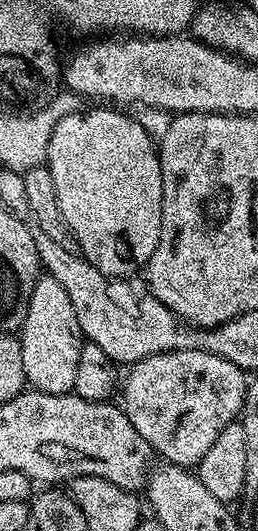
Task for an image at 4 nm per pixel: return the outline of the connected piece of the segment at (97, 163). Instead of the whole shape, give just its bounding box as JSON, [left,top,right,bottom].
[46,106,162,277]

